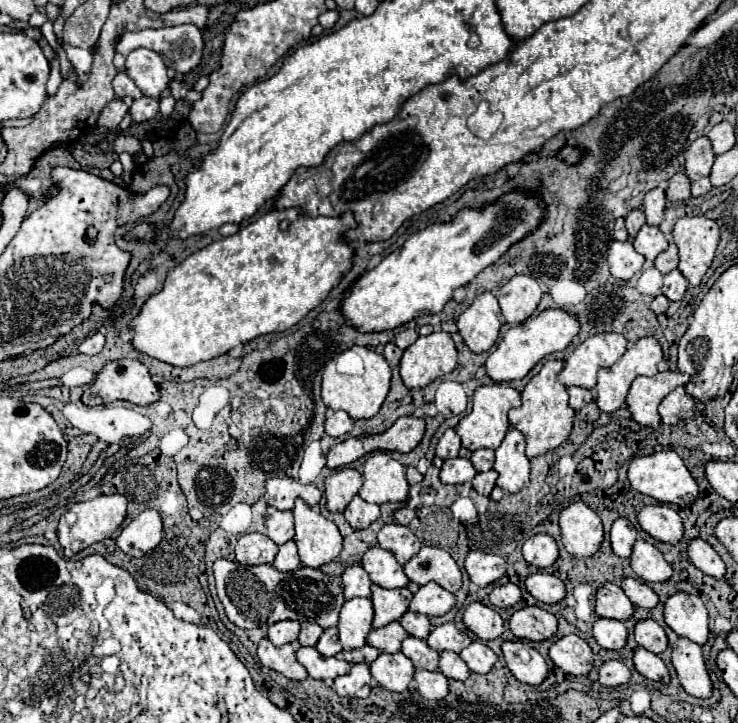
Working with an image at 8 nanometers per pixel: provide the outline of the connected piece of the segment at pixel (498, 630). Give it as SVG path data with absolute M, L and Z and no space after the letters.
M474 602L474 604L470 604L466 608L466 612L464 612L464 624L480 640L496 640L504 632L504 620L502 620L502 616L494 608L490 608L490 606L482 604L482 602Z

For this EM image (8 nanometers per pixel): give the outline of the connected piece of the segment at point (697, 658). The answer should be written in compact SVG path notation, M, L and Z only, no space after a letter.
M678 638L672 650L672 664L680 678L682 688L696 698L712 696L712 682L708 668L704 664L702 648L688 638Z

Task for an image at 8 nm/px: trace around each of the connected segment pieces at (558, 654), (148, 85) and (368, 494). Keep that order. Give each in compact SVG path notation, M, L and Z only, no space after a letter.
M576 634L562 636L550 646L552 662L566 674L586 676L594 666L594 654L586 640Z
M136 48L132 54L128 54L126 74L134 80L144 96L150 96L154 100L160 100L162 92L168 88L166 66L154 50Z
M374 452L362 466L364 484L358 496L366 502L402 502L408 496L406 468L386 452Z

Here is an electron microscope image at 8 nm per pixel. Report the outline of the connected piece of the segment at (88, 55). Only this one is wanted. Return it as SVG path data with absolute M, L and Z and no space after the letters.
M64 46L64 50L68 54L68 60L76 68L76 78L78 78L76 82L84 84L90 74L90 68L92 68L92 52L88 52L84 48L74 48L74 46Z

